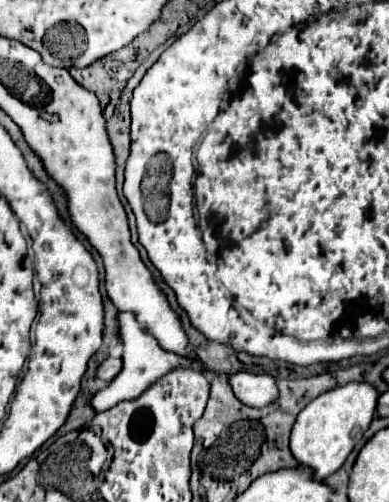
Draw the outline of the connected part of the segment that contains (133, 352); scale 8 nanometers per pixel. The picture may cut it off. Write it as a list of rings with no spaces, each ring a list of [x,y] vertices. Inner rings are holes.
[[[117,312],[117,324],[119,324],[119,340],[123,344],[123,368],[121,372],[111,380],[109,386],[105,386],[103,390],[99,390],[93,398],[91,398],[91,408],[93,412],[105,412],[109,408],[113,408],[115,404],[123,402],[123,400],[131,400],[137,398],[149,384],[153,384],[153,380],[161,378],[165,372],[169,372],[175,366],[191,366],[191,360],[181,358],[177,354],[165,352],[161,350],[161,346],[157,344],[157,340],[137,322],[133,312]]]

